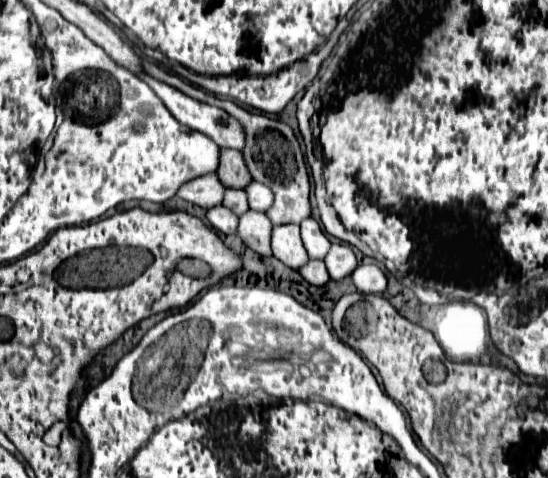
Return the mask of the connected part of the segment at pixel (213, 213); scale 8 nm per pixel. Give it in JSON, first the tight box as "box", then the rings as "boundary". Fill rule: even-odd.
{"box":[206,206,238,234],"boundary":[[[214,206],[206,210],[206,218],[222,234],[236,234],[238,230],[238,216],[232,210],[226,210],[224,206]]]}

